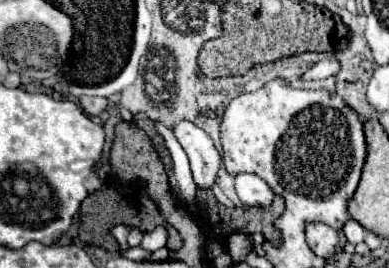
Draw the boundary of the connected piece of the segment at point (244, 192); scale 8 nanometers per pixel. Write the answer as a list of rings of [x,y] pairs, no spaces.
[[[238,174],[236,176],[236,194],[246,206],[260,206],[260,204],[270,204],[274,200],[274,192],[260,180],[258,176],[252,174]]]

